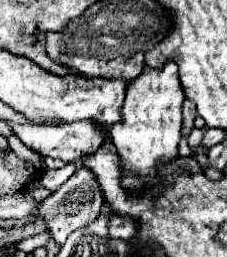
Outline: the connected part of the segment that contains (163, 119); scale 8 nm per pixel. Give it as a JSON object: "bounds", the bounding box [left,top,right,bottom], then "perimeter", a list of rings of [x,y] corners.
{"bounds":[109,60,185,192],"perimeter":[[[173,60],[163,64],[163,68],[147,68],[145,66],[143,74],[139,74],[135,80],[129,82],[127,92],[125,92],[123,110],[121,110],[123,120],[109,126],[111,140],[117,148],[119,158],[121,158],[123,188],[141,192],[143,188],[157,184],[157,164],[161,164],[163,160],[169,162],[177,156],[177,144],[181,140],[181,104],[183,104],[183,100],[185,100],[185,92],[183,92],[183,86],[179,84],[179,66]]]}

